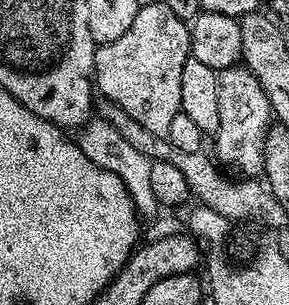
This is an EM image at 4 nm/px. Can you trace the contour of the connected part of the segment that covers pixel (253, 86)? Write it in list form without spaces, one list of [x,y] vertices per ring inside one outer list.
[[[245,66],[221,69],[218,72],[218,85],[220,86],[220,126],[212,136],[212,148],[214,144],[215,152],[213,155],[227,169],[235,168],[238,171],[235,173],[243,177],[257,177],[264,169],[266,136],[272,127],[268,94],[264,94],[264,86],[260,86],[256,74],[252,74]]]

